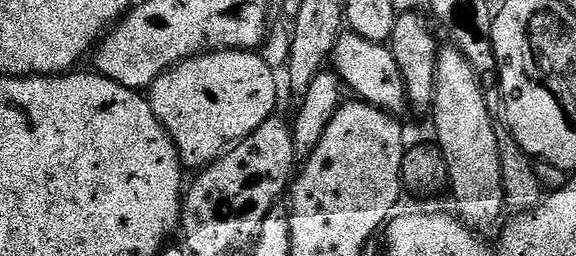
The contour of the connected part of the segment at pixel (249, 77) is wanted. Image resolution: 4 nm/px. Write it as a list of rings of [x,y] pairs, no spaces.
[[[226,48],[168,68],[147,89],[147,99],[177,147],[182,165],[200,170],[225,155],[238,140],[246,140],[278,111],[277,76],[256,51]]]

